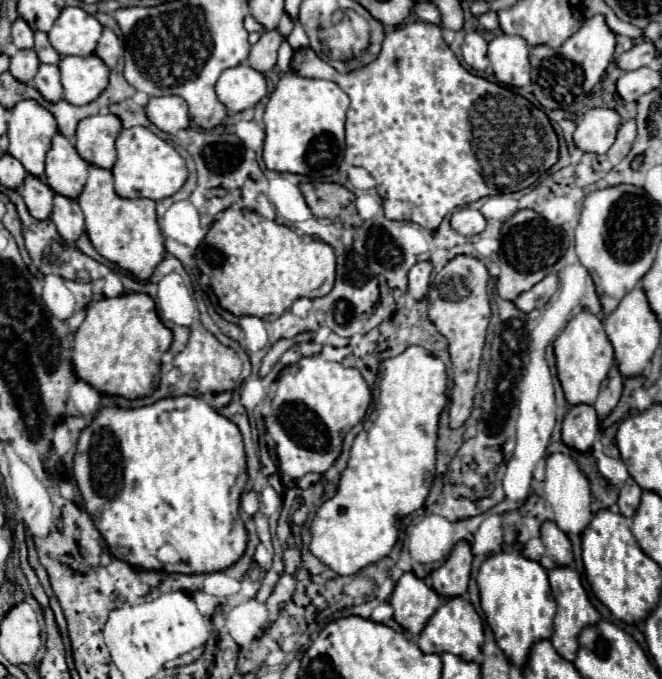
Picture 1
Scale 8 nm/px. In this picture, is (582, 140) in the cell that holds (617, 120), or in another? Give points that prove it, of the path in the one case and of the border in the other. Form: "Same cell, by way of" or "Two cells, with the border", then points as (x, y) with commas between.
Same cell, by way of (600, 129)

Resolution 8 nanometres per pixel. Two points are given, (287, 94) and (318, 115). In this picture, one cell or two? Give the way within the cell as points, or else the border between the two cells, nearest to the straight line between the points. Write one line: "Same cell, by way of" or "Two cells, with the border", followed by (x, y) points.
Same cell, by way of (302, 106)

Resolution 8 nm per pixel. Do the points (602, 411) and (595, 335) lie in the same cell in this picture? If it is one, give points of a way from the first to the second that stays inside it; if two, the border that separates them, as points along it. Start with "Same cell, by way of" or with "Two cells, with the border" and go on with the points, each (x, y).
Two cells, with the border (593, 404), (596, 401), (596, 398), (598, 397), (602, 382), (607, 378), (607, 375), (609, 374), (611, 367), (614, 364), (616, 364)

